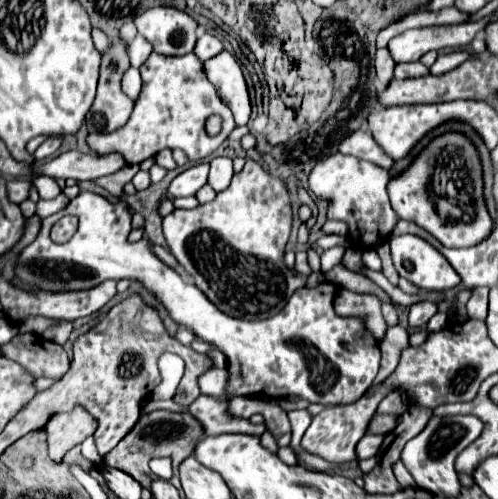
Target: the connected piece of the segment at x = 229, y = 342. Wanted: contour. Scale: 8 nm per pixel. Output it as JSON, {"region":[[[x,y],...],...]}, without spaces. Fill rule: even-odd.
{"region":[[[80,192],[70,204],[60,210],[54,216],[48,216],[40,224],[40,232],[36,240],[26,246],[20,252],[20,260],[16,264],[16,274],[24,282],[28,282],[32,288],[48,290],[48,292],[64,292],[64,290],[84,290],[92,288],[104,280],[120,280],[120,278],[130,278],[130,280],[140,280],[148,290],[156,294],[156,298],[166,306],[170,316],[184,326],[190,326],[194,334],[204,340],[214,344],[224,352],[228,358],[228,392],[232,396],[256,396],[264,394],[270,398],[280,398],[280,396],[300,396],[308,402],[318,402],[318,404],[350,404],[362,396],[362,392],[368,390],[372,384],[374,376],[378,374],[380,368],[380,348],[378,340],[372,336],[372,332],[366,330],[366,322],[358,316],[354,318],[344,318],[338,316],[332,308],[334,292],[336,286],[332,282],[322,282],[316,288],[300,288],[288,304],[280,310],[280,314],[258,320],[258,322],[248,322],[248,320],[238,320],[232,316],[226,316],[218,312],[218,308],[188,280],[184,280],[180,274],[176,274],[172,268],[168,268],[164,262],[160,262],[152,250],[148,248],[148,238],[130,244],[126,238],[130,234],[130,214],[128,214],[128,204],[124,200],[110,204],[104,196],[94,194],[94,192]],[[62,214],[76,214],[80,220],[78,232],[70,238],[66,244],[54,244],[50,240],[50,228],[52,224],[62,216]]]}

